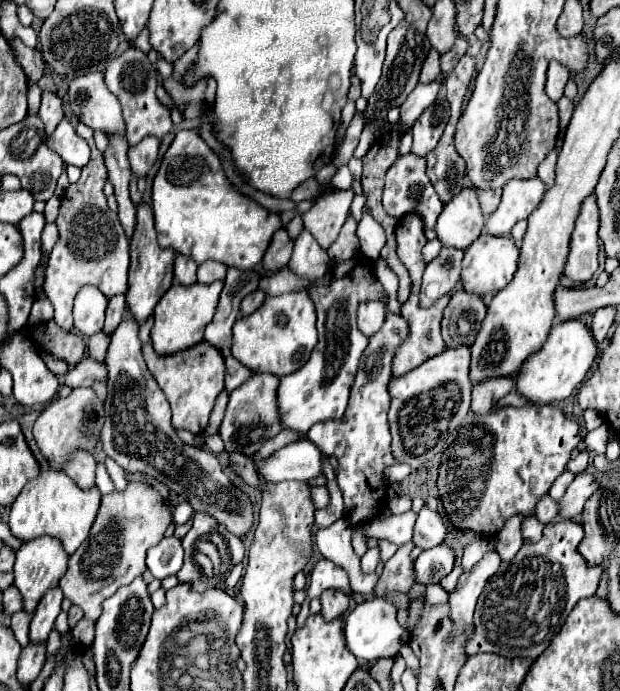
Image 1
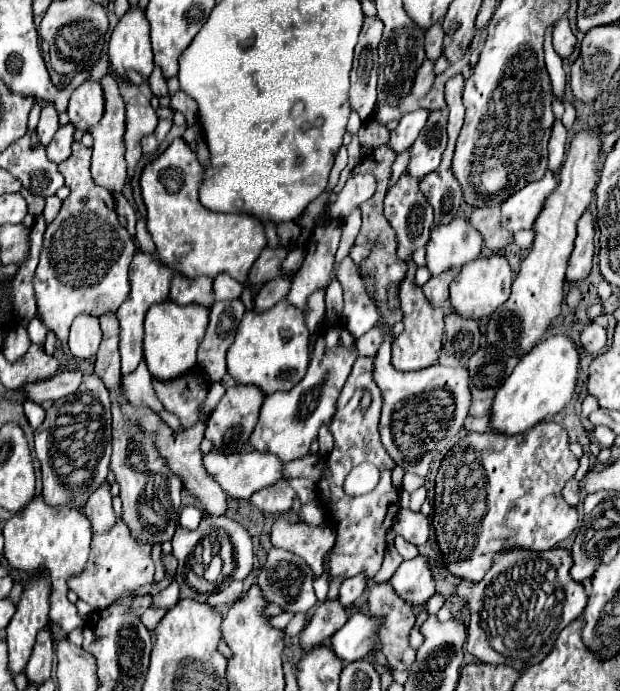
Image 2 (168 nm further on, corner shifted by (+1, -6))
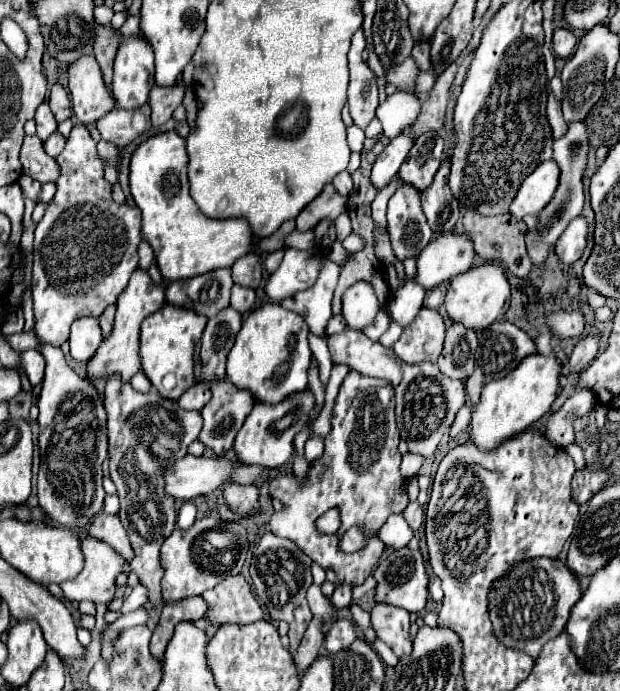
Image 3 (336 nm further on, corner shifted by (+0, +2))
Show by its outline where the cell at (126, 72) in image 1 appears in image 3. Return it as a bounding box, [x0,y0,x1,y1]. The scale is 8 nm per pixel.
[97,109,141,147]

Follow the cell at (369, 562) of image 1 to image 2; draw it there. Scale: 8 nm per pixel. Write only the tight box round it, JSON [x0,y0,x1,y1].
[338,577,366,607]

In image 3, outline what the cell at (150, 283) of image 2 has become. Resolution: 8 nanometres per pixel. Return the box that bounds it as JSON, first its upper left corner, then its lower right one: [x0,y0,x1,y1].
[87,267,167,381]

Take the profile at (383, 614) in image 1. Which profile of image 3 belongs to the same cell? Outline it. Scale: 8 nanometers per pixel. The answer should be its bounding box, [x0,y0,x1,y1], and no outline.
[325,619,357,655]

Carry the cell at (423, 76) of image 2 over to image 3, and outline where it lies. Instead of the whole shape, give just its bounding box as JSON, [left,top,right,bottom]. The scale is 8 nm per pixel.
[387,57,419,95]

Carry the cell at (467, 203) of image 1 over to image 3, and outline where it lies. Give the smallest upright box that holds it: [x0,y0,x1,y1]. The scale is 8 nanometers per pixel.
[417,233,473,289]

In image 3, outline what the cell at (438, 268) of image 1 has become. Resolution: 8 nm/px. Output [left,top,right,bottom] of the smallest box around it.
[423,285,447,309]

